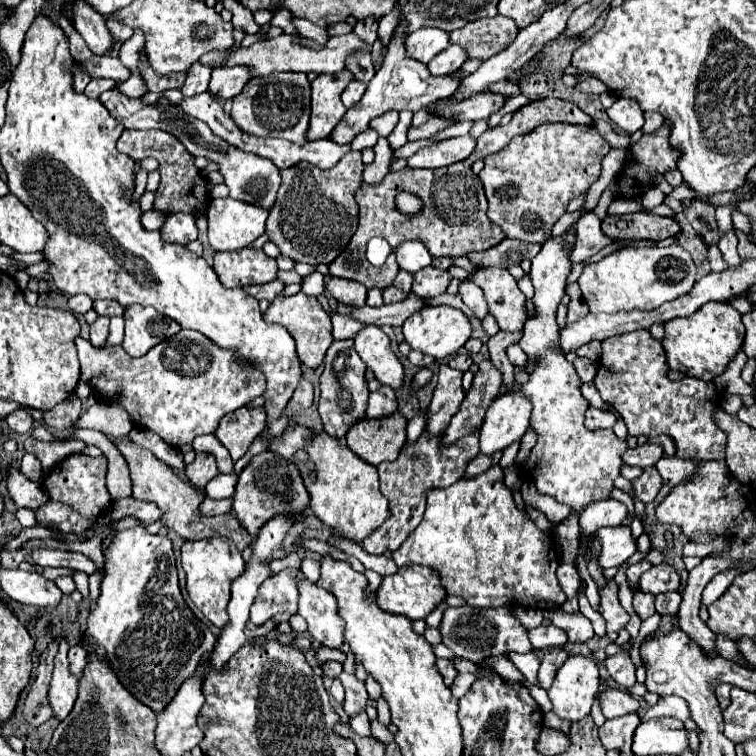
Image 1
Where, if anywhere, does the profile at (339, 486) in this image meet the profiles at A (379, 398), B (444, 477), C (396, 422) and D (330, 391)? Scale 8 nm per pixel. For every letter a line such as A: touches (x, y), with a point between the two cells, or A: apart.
A: apart
B: touches (388, 504)
C: touches (359, 456)
D: touches (330, 436)

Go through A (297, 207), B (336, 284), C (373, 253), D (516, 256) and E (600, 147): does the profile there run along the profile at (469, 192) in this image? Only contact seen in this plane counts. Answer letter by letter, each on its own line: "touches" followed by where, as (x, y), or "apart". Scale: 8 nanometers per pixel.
A: touches (357, 223)
B: touches (350, 279)
C: touches (366, 256)
D: touches (485, 248)
E: touches (487, 207)

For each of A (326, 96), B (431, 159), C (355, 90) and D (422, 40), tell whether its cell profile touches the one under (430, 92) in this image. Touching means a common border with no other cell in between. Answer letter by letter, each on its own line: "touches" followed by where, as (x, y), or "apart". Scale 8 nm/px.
A: touches (338, 123)
B: apart
C: touches (360, 99)
D: touches (410, 55)

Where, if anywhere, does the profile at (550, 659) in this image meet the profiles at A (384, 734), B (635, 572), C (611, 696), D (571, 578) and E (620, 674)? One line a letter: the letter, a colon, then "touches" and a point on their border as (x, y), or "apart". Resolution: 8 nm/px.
A: apart
B: apart
C: apart
D: apart
E: apart

